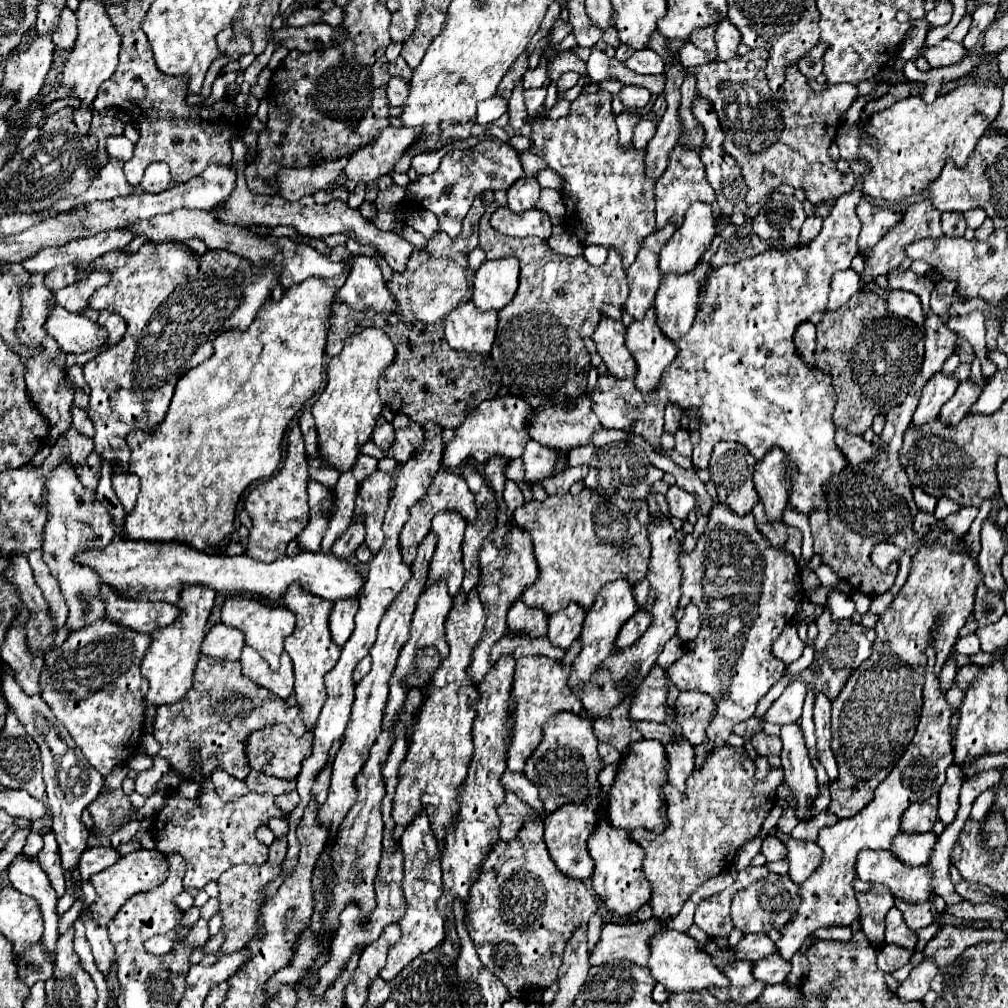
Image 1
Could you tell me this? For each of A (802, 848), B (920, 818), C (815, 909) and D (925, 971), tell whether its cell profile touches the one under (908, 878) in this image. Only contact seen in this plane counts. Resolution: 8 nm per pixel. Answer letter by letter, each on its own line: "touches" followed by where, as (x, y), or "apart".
A: apart
B: apart
C: touches (863, 850)
D: apart

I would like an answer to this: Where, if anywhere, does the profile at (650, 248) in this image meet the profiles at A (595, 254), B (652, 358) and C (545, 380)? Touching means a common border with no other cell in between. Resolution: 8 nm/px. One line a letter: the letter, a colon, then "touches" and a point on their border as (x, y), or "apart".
A: apart
B: touches (644, 315)
C: touches (627, 285)

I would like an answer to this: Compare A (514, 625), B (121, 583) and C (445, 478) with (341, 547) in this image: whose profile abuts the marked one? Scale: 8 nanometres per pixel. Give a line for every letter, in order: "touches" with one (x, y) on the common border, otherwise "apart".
A: apart
B: touches (340, 557)
C: apart

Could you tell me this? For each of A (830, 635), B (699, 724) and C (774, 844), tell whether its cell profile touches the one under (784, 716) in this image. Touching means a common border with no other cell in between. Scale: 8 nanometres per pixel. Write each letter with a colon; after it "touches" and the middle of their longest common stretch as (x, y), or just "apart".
A: touches (804, 682)
B: apart
C: apart

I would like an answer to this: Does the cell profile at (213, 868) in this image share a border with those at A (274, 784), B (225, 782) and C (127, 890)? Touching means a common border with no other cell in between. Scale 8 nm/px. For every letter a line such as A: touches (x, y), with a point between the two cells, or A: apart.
A: touches (262, 793)
B: touches (219, 795)
C: touches (159, 851)

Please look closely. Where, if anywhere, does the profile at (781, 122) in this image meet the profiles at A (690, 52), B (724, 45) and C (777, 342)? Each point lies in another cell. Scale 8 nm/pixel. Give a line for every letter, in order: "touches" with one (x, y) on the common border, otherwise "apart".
A: touches (696, 65)
B: touches (725, 61)
C: touches (851, 188)

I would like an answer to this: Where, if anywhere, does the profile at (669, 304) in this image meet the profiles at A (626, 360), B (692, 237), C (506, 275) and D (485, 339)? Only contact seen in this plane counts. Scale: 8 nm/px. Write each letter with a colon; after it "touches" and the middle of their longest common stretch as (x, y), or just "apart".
A: apart
B: touches (680, 273)
C: apart
D: apart

